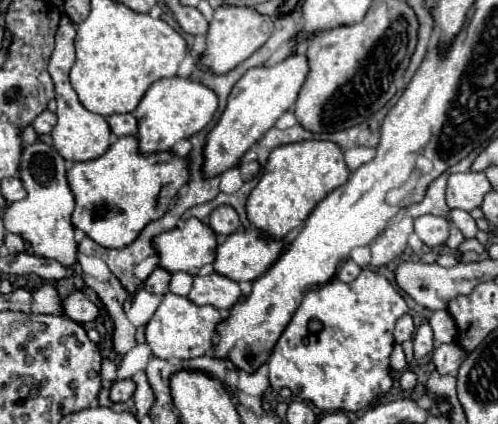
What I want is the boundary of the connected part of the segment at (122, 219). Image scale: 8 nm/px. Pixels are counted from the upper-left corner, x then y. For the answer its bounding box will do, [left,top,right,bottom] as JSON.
[67,134,187,246]

